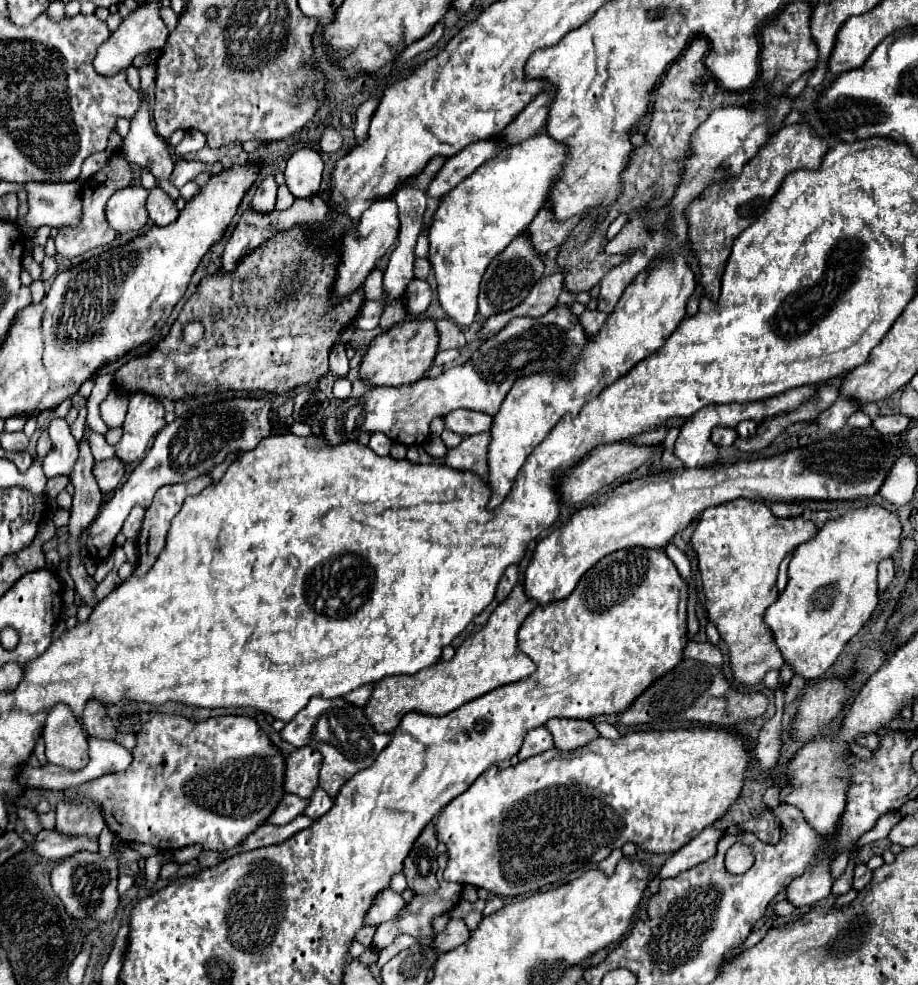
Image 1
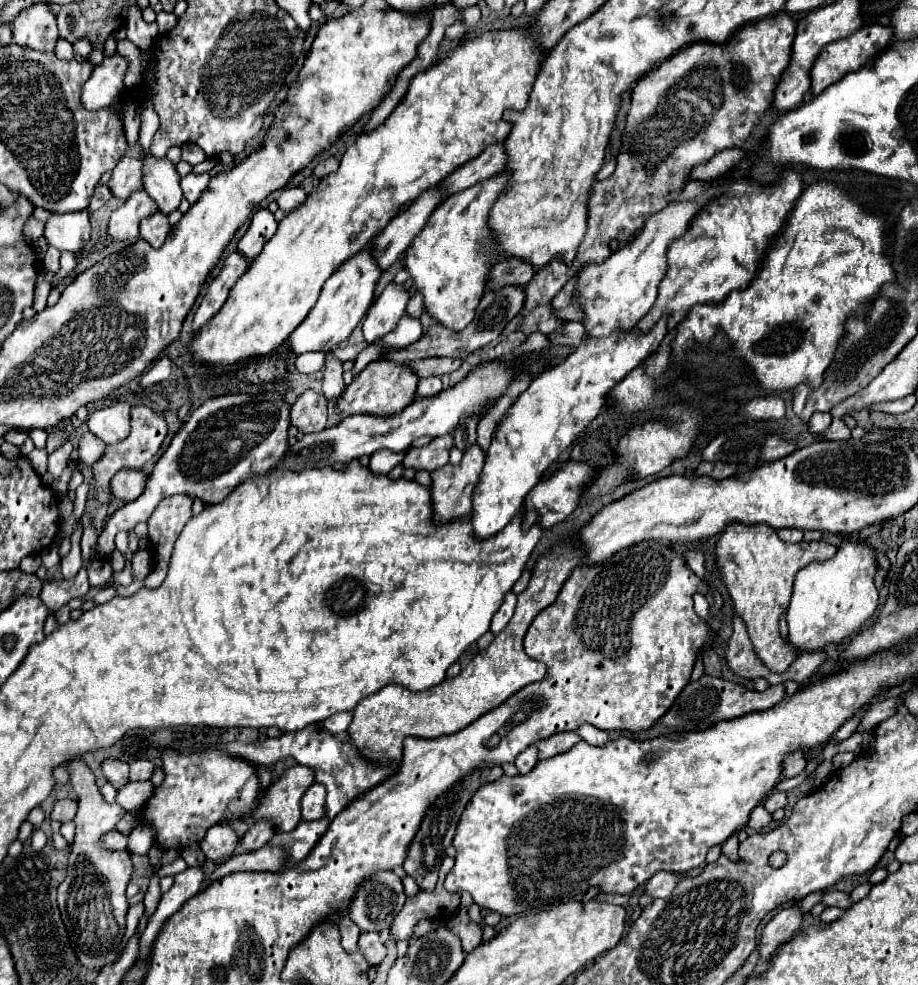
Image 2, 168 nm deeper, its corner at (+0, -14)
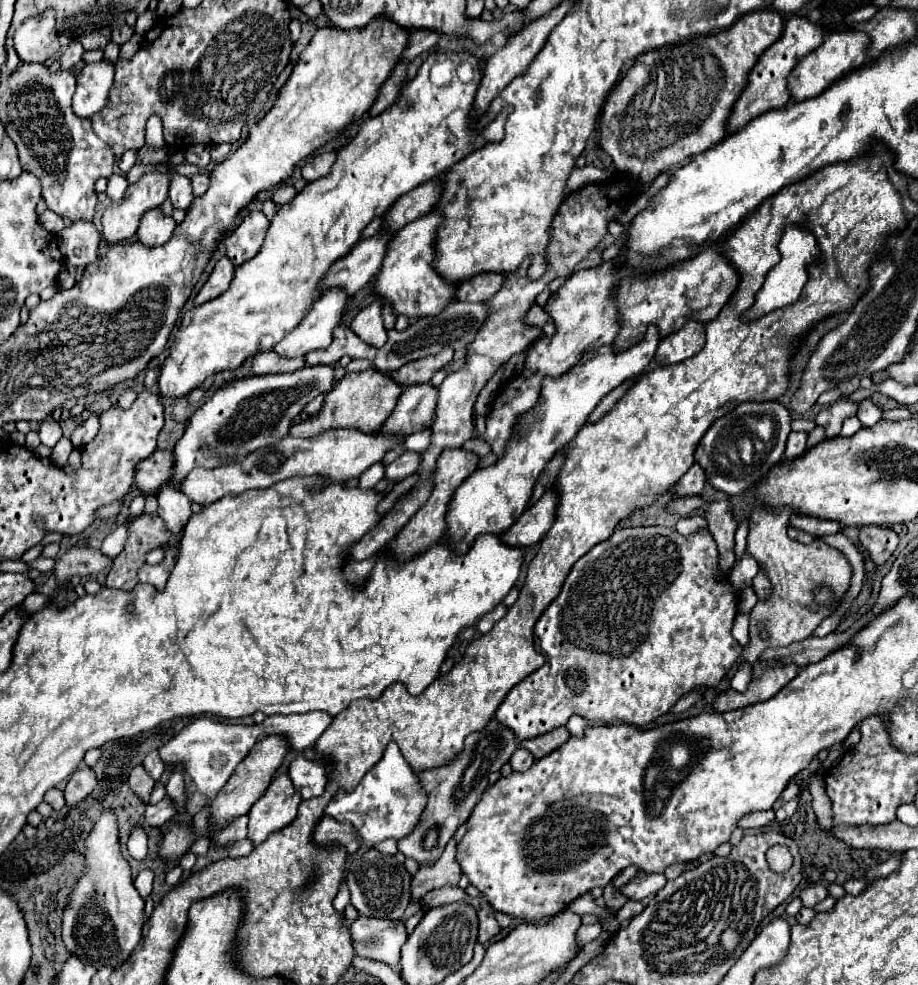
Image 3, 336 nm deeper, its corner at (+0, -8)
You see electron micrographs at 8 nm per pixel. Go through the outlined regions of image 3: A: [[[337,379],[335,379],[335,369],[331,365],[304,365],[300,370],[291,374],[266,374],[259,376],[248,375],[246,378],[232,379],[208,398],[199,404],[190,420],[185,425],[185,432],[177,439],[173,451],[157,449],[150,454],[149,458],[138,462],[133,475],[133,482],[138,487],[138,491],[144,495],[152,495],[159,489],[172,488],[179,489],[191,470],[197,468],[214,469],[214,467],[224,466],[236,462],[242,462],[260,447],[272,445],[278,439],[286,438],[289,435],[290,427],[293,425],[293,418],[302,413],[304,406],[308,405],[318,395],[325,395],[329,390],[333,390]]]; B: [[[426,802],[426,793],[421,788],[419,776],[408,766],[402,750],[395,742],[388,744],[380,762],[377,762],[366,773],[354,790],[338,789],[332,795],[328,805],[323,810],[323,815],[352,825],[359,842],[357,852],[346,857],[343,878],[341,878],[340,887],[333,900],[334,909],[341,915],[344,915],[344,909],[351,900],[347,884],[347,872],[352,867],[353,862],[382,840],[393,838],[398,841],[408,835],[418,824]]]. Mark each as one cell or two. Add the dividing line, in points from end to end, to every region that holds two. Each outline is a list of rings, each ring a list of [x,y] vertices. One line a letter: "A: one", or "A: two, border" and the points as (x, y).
A: two, border (173, 451), (169, 477), (161, 488)
B: one

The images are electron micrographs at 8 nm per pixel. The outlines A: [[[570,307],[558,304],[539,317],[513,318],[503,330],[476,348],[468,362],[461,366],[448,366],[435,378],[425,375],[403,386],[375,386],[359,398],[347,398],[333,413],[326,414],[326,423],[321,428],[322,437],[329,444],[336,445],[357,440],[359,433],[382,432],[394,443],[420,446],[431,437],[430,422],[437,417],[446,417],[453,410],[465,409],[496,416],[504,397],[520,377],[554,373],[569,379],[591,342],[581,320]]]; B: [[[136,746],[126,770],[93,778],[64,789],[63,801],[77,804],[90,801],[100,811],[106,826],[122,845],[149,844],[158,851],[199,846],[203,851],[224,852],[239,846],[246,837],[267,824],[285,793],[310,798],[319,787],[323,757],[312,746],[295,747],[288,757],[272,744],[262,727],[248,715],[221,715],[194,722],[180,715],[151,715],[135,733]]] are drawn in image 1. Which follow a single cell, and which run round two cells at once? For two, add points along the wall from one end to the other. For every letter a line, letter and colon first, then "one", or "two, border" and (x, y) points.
A: one
B: two, border (285, 757), (284, 789), (286, 791)

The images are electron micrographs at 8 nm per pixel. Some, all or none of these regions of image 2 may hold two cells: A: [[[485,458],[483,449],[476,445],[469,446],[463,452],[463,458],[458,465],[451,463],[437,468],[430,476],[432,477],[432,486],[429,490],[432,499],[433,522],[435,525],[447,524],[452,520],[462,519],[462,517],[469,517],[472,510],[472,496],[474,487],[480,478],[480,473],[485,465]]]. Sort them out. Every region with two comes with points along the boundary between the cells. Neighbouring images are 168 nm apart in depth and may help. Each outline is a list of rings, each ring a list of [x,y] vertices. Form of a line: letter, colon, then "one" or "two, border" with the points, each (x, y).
A: one

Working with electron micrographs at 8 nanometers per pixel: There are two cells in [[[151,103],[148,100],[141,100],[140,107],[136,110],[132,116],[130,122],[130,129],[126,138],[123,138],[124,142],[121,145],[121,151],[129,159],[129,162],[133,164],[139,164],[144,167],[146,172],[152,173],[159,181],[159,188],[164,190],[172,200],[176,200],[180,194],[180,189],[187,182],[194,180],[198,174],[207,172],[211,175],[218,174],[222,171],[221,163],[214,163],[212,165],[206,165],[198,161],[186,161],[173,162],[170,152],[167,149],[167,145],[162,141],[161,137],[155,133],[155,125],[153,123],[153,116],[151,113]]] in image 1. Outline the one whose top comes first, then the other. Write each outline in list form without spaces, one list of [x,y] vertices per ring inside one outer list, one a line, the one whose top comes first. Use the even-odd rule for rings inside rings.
[[[141,100],[140,107],[138,107],[131,120],[129,120],[130,132],[128,132],[126,138],[123,138],[124,142],[122,142],[121,151],[126,156],[126,159],[129,159],[129,162],[139,164],[145,168],[146,172],[152,173],[159,181],[159,188],[164,190],[172,200],[176,200],[181,196],[180,189],[173,186],[172,183],[169,183],[170,175],[174,171],[175,162],[173,162],[173,158],[165,142],[155,133],[151,105],[148,100]]]
[[[183,160],[181,162],[177,162],[174,167],[174,171],[172,171],[172,175],[170,175],[169,183],[172,183],[176,188],[182,188],[187,182],[194,180],[198,174],[207,172],[211,175],[218,174],[222,171],[221,163],[214,163],[212,165],[206,165],[204,163],[200,163],[198,161],[186,161]]]

